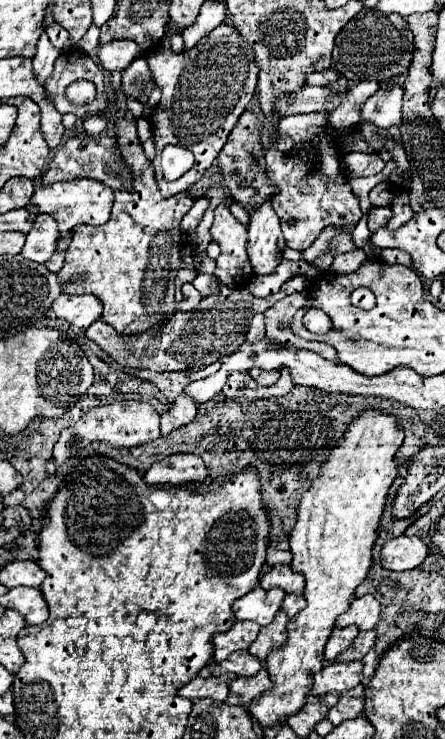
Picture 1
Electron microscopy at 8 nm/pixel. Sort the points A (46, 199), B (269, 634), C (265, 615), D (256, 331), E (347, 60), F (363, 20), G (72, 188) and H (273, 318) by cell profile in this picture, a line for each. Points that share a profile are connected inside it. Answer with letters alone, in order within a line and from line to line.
A G
B
C
D
E F
H

